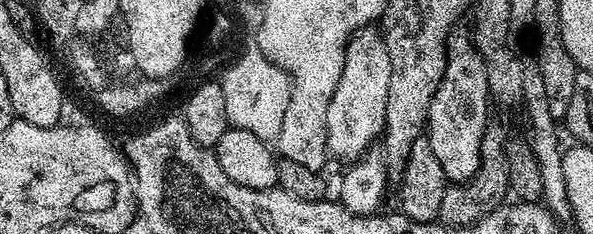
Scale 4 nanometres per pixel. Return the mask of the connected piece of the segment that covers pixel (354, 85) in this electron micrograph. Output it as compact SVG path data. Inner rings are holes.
M373 25L362 27L345 47L343 73L327 105L327 145L334 160L357 161L378 142L385 130L387 89L391 89L391 57L382 32L377 29Z

